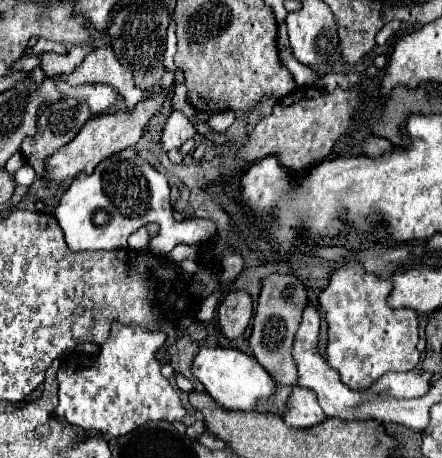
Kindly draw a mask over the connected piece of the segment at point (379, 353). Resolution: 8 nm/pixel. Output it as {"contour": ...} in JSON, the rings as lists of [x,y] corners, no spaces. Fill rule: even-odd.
{"contour":[[[347,264],[341,270],[333,274],[329,280],[329,286],[319,296],[319,302],[325,310],[327,324],[329,324],[329,344],[327,344],[327,360],[329,364],[339,372],[341,380],[349,388],[369,388],[373,382],[377,382],[383,374],[395,370],[395,372],[409,372],[419,362],[417,352],[417,314],[413,310],[393,310],[387,306],[387,296],[391,292],[391,282],[383,282],[375,278],[373,274],[367,274],[359,264]]]}

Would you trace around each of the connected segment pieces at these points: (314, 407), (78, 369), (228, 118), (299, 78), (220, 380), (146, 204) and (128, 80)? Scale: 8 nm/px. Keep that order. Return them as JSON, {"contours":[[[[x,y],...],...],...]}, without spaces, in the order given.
{"contours":[[[[295,386],[289,396],[283,420],[293,428],[309,428],[325,420],[325,414],[317,402],[317,394],[309,388]]],[[[115,322],[107,342],[101,346],[101,354],[95,360],[65,358],[61,362],[57,372],[57,382],[59,382],[59,406],[55,410],[57,416],[63,416],[69,424],[79,426],[83,430],[95,430],[99,434],[109,434],[113,438],[125,436],[149,422],[183,420],[185,418],[183,402],[177,390],[161,374],[161,366],[155,358],[157,350],[165,344],[165,340],[167,340],[165,332],[147,332],[137,326],[123,326],[121,322]]],[[[219,112],[219,114],[215,114],[215,116],[209,116],[209,120],[207,120],[207,124],[209,124],[209,128],[211,130],[215,130],[215,132],[225,132],[233,122],[235,122],[235,114],[233,112]]],[[[281,24],[279,26],[279,44],[281,44],[281,62],[285,64],[285,68],[289,68],[289,72],[293,74],[293,78],[295,78],[295,82],[299,84],[299,86],[313,86],[319,78],[321,78],[321,74],[317,74],[315,70],[311,70],[311,68],[307,68],[307,66],[303,66],[303,64],[299,64],[295,58],[293,58],[293,54],[291,54],[291,48],[289,48],[289,38],[287,38],[287,26],[285,24]]],[[[199,348],[193,360],[193,376],[205,386],[205,392],[225,410],[241,410],[241,412],[255,412],[261,400],[271,398],[275,380],[271,374],[257,364],[255,358],[233,350],[233,348]]],[[[121,150],[111,158],[105,158],[91,176],[79,176],[71,182],[69,190],[55,206],[55,218],[65,232],[67,246],[73,252],[83,250],[121,250],[127,248],[127,238],[141,226],[157,222],[161,232],[177,234],[181,228],[183,244],[203,244],[217,234],[213,220],[193,218],[187,222],[175,222],[169,204],[169,184],[163,174],[157,174],[153,166],[133,150]]],[[[111,46],[93,50],[81,66],[77,66],[71,74],[61,74],[59,80],[69,82],[71,86],[79,84],[109,84],[113,86],[125,100],[127,108],[133,110],[145,96],[133,84],[133,74],[119,64]]]]}

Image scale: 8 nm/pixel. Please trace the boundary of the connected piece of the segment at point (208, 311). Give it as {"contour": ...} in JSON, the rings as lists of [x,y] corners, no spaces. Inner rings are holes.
{"contour":[[[214,293],[210,295],[207,299],[205,299],[203,302],[199,304],[199,309],[196,312],[196,318],[199,321],[207,321],[212,322],[215,320],[215,314],[214,313],[217,310],[217,306],[220,302],[217,302],[217,300],[214,300]]]}

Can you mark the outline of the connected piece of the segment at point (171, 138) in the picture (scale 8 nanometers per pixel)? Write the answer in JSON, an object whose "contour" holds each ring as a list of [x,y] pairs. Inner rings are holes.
{"contour":[[[173,108],[169,118],[165,120],[163,132],[161,132],[161,146],[165,152],[169,150],[177,150],[185,140],[195,136],[195,128],[189,122],[189,118],[183,114],[181,108]]]}

